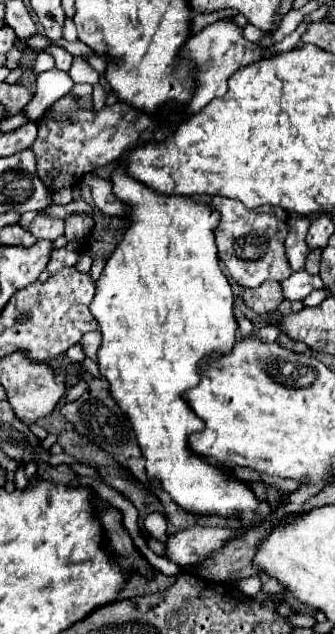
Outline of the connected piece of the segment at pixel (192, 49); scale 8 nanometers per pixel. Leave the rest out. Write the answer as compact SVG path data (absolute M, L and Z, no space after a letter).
M221 19L217 23L207 25L201 33L193 35L183 49L183 55L193 59L197 65L197 89L193 93L191 103L185 109L187 115L193 115L199 113L211 99L225 95L227 81L229 81L227 77L231 77L241 67L247 67L249 63L263 59L263 49L257 43L247 41L243 37L243 29L233 19Z

